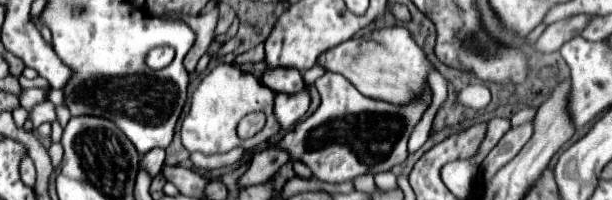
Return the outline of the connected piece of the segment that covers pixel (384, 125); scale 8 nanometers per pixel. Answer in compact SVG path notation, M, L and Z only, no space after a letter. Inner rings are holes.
M331 71L319 77L315 87L321 93L319 109L295 125L281 139L279 147L287 149L293 159L301 159L313 171L313 177L327 183L343 183L365 173L377 175L403 163L407 159L407 139L431 101L431 89L425 89L415 105L397 107L375 101L363 97L343 75Z

